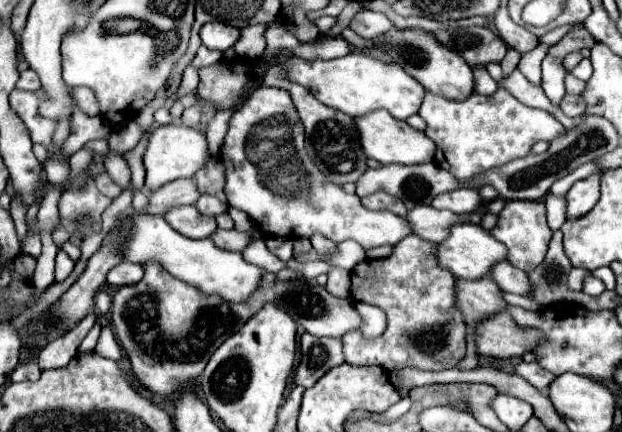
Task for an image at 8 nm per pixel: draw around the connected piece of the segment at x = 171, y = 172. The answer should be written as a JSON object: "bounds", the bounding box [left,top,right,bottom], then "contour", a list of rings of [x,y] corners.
{"bounds":[143,125,209,191],"contour":[[[163,125],[157,127],[151,135],[147,153],[143,157],[145,161],[145,169],[147,169],[147,177],[145,177],[145,187],[155,191],[161,185],[181,179],[181,177],[195,177],[195,173],[207,165],[209,161],[209,147],[207,147],[207,139],[205,133],[193,127],[185,127],[185,125]]]}

